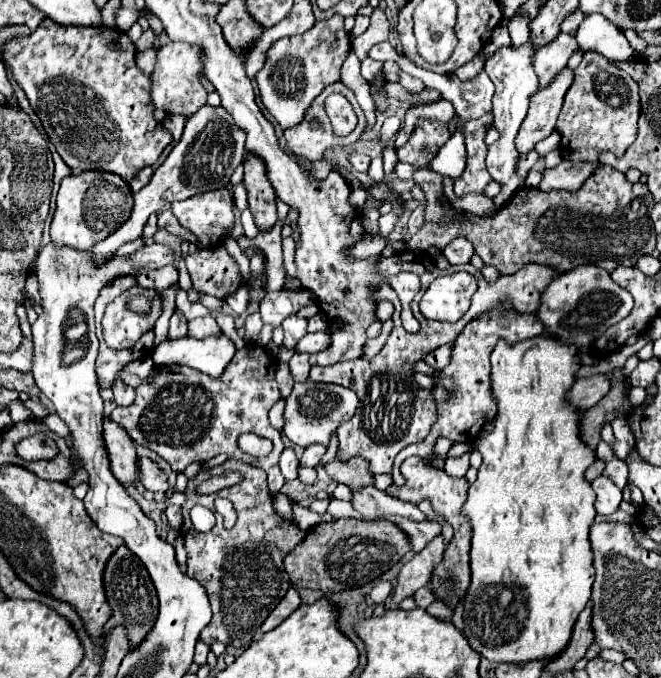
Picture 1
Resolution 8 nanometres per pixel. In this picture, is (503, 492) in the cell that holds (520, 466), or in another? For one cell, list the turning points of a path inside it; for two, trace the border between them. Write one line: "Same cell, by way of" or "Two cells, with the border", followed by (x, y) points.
Same cell, by way of (505, 474)

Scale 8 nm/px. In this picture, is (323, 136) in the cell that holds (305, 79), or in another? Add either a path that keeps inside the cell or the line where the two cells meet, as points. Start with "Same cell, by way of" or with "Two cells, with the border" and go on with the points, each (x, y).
Two cells, with the border (292, 128), (297, 127), (298, 124), (302, 123), (302, 120), (305, 120), (306, 112), (309, 111), (310, 106), (322, 93), (322, 90), (335, 83)

